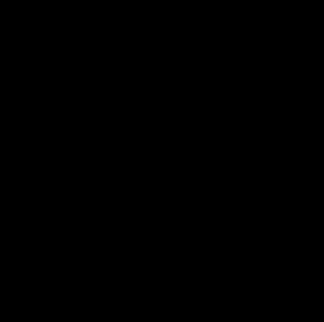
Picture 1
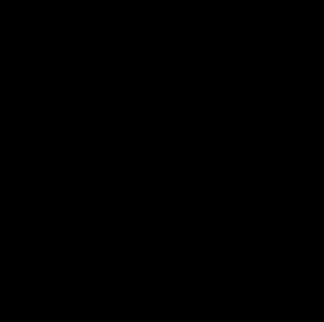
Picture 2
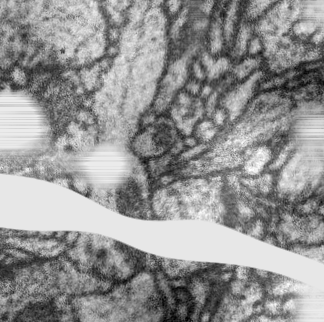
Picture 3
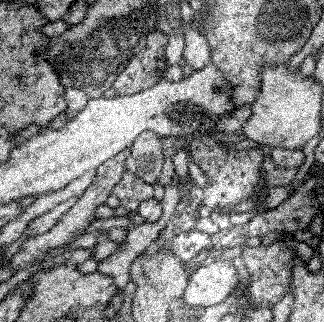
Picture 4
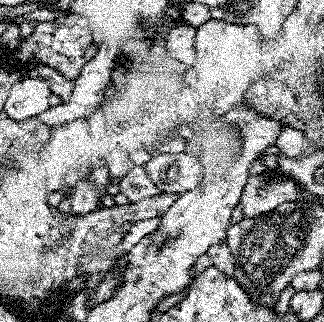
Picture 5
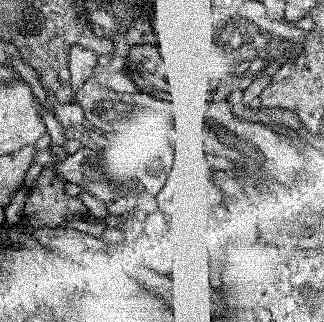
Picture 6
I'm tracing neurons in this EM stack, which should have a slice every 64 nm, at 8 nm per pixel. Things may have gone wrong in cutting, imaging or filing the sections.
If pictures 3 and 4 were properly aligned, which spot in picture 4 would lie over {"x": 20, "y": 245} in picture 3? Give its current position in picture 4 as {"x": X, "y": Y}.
{"x": 187, "y": 19}

